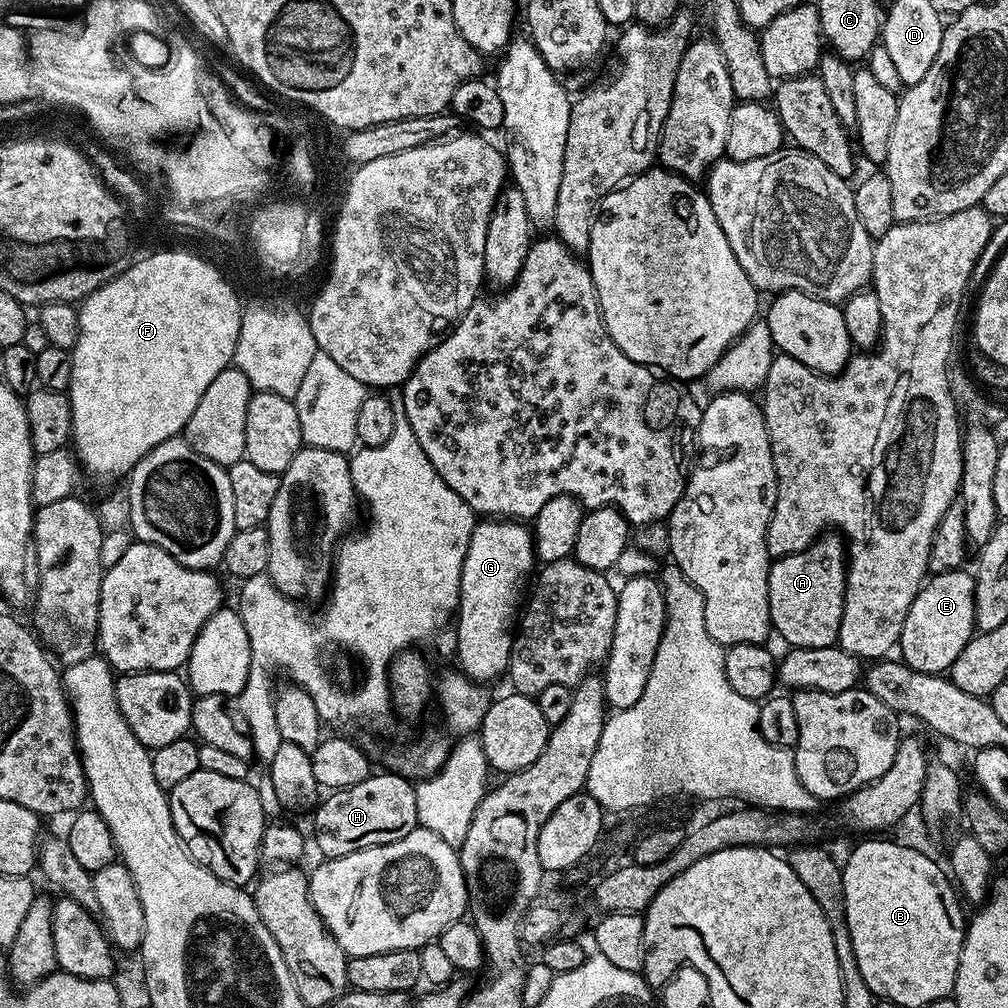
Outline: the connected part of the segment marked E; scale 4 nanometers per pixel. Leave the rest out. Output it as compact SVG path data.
M963 567L949 572L938 572L927 577L926 583L914 598L906 614L898 645L899 659L919 672L944 674L951 669L954 658L962 654L966 642L977 631L974 618L976 577Z

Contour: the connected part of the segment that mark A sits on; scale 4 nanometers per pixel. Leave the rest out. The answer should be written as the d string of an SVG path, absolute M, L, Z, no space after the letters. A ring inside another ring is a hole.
M821 534L806 550L773 559L768 569L768 597L775 635L780 635L785 640L785 645L794 648L821 648L836 644L840 638L844 591L847 585L846 544L839 535Z

